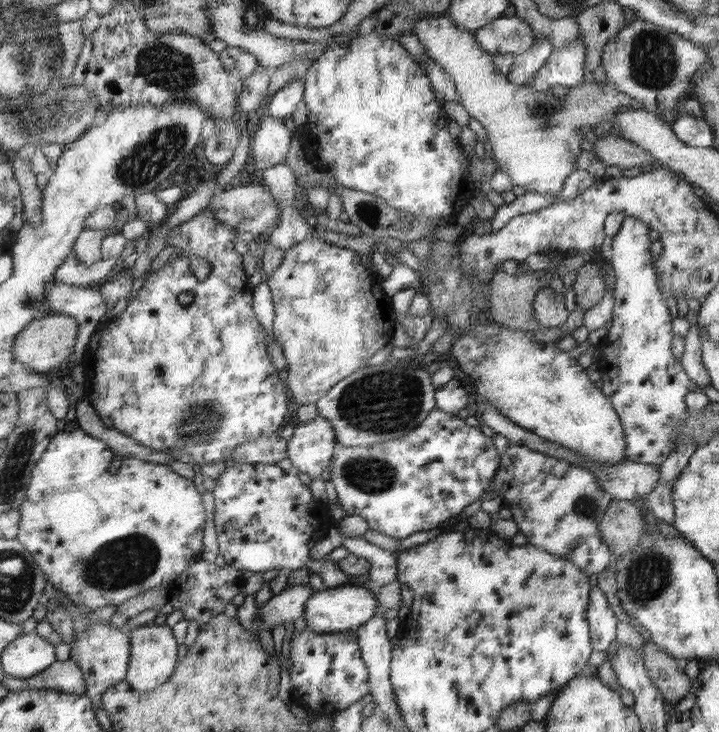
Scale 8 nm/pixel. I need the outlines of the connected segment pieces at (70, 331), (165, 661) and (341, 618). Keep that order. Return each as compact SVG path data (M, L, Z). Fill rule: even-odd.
M50 312L44 317L34 319L22 329L14 339L13 358L32 373L48 375L48 370L58 369L58 366L72 354L74 342L78 338L78 322L72 316Z
M149 625L133 628L129 633L132 642L132 661L129 663L125 681L137 692L154 691L154 688L164 684L173 675L178 658L178 640L172 634L170 626Z
M364 586L323 587L306 602L304 618L314 633L356 631L367 624L380 609L374 594Z

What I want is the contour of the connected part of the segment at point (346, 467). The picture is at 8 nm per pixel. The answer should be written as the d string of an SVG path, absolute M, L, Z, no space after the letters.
M437 406L418 428L402 438L365 447L347 447L337 443L329 470L339 503L347 515L362 516L368 522L368 528L403 539L414 532L441 527L445 520L453 522L466 506L484 494L492 476L497 474L498 464L501 464L498 450L480 426L468 426L457 414L442 411Z

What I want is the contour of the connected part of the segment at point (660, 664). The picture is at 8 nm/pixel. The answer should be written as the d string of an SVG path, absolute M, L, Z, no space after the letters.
M651 640L644 643L643 656L648 676L666 703L674 706L691 692L693 681L686 675L682 661Z

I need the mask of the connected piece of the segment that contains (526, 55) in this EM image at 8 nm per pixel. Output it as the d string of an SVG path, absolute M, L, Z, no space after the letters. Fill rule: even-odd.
M538 37L534 47L514 56L514 62L507 75L509 81L517 86L524 86L528 78L536 76L546 64L552 52L552 43L548 37Z

